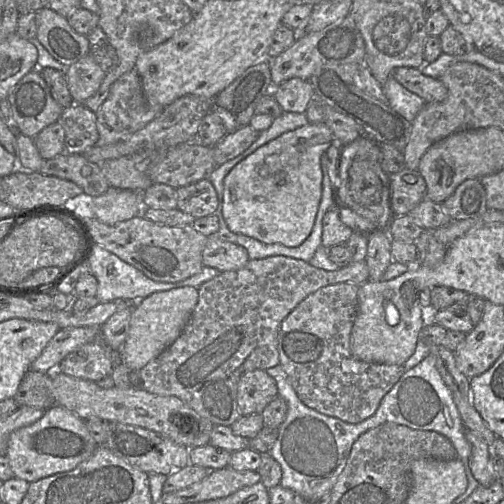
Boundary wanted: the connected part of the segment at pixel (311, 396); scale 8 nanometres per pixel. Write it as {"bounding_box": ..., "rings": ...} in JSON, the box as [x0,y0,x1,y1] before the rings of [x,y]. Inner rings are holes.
{"bounding_box":[278,282,404,423],"rings":[[[344,282],[318,289],[282,321],[278,335],[279,364],[302,402],[320,413],[348,423],[359,423],[372,416],[382,398],[404,373],[403,365],[365,362],[353,355],[350,337],[357,312],[358,288],[354,283]]]}

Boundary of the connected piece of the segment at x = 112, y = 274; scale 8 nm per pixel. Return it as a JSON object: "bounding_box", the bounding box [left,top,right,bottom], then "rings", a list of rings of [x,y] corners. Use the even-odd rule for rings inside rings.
{"bounding_box":[85,243,220,303],"rings":[[[94,243],[92,253],[85,267],[94,275],[98,282],[97,298],[100,303],[114,301],[137,302],[155,292],[166,291],[173,288],[190,286],[198,289],[203,283],[213,279],[220,272],[212,267],[204,266],[199,274],[196,274],[183,281],[165,283],[157,282],[147,277],[143,272],[120,259],[117,255],[111,253],[99,244]]]}

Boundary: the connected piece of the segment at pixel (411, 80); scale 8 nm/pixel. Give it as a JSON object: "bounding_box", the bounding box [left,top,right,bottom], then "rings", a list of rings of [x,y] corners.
{"bounding_box":[391,67,448,103],"rings":[[[398,67],[391,77],[427,103],[442,102],[448,96],[448,89],[440,79],[426,76],[418,68]]]}

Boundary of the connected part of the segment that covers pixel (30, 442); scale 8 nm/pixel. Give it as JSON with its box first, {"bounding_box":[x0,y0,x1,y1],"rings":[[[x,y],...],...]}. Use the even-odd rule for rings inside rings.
{"bounding_box":[4,404,97,483],"rings":[[[56,404],[47,409],[37,422],[12,432],[4,456],[16,478],[32,483],[57,473],[73,470],[90,458],[97,446],[85,421]]]}

